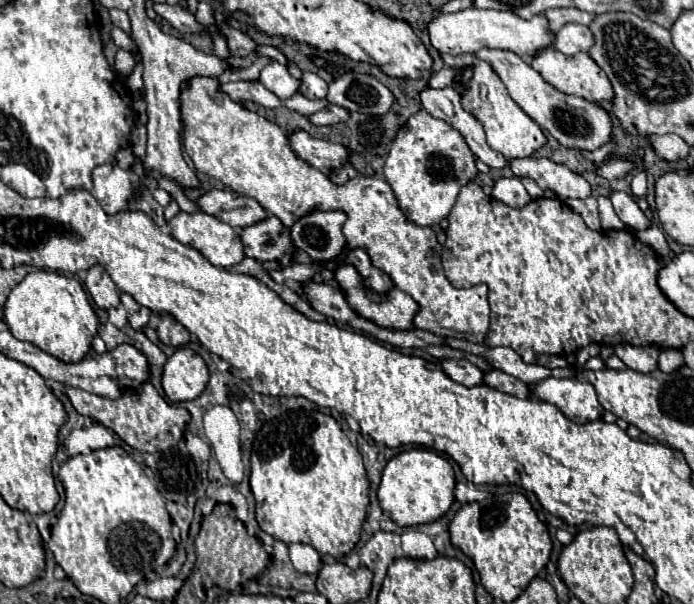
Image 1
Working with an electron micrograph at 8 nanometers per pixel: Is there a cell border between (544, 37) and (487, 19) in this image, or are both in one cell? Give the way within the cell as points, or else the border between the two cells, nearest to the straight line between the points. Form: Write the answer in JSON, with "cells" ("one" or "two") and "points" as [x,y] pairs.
{"cells":"one","points":[[495,29]]}

